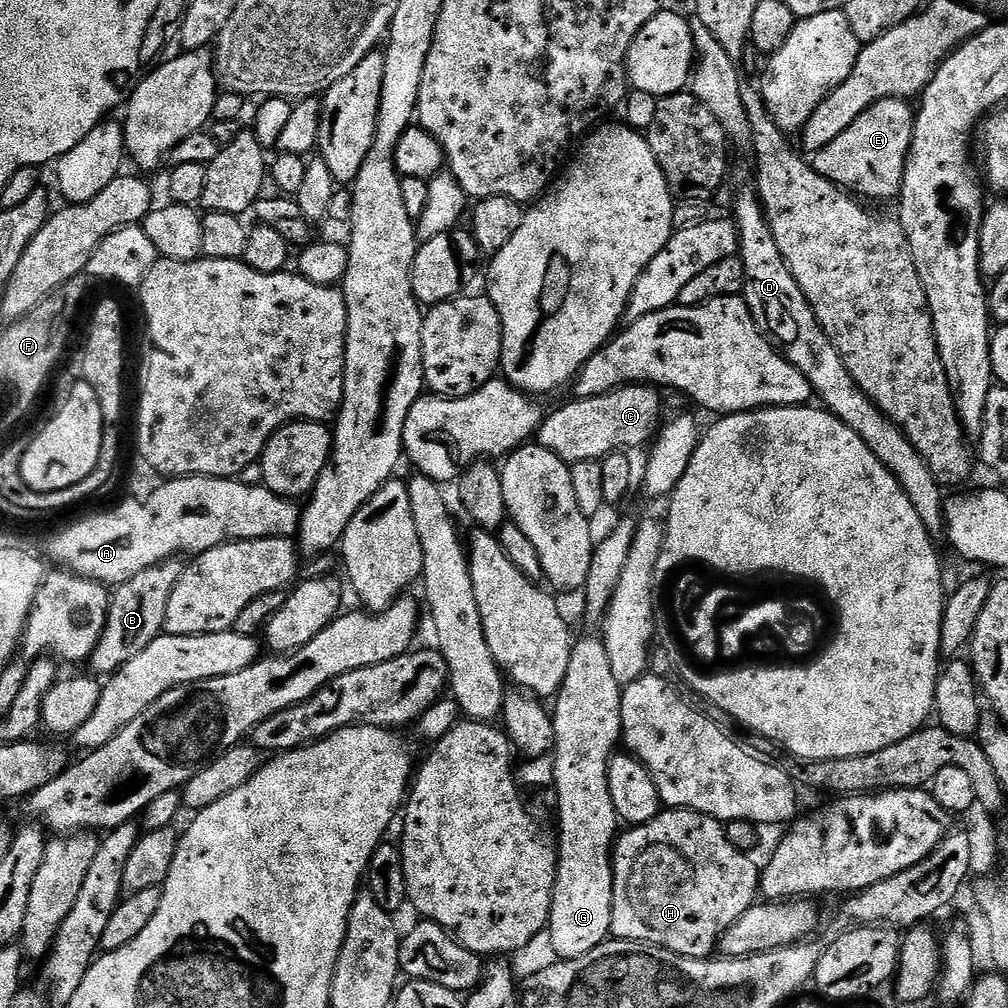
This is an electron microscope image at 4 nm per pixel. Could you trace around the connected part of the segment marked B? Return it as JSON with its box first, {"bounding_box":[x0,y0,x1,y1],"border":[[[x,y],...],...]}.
{"bounding_box":[90,558,186,674],"border":[[[180,558],[164,560],[142,570],[142,574],[134,574],[134,578],[115,585],[108,601],[106,626],[90,657],[93,673],[111,674],[118,671],[122,666],[126,666],[126,662],[130,662],[130,658],[142,654],[142,650],[146,650],[146,646],[150,646],[150,642],[154,642],[154,638],[164,632],[166,605],[170,602],[170,594],[174,594],[174,586],[178,586],[178,578],[182,578],[186,567],[185,561],[182,561]]]}

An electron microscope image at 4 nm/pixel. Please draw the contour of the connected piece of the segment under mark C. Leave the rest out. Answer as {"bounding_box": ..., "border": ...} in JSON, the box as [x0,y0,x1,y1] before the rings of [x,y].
{"bounding_box":[535,384,662,466],"border":[[[626,384],[594,398],[572,398],[569,404],[545,415],[540,429],[536,431],[535,443],[550,450],[569,466],[587,460],[601,461],[611,452],[633,450],[644,443],[647,445],[657,435],[662,422],[659,394],[652,386]]]}

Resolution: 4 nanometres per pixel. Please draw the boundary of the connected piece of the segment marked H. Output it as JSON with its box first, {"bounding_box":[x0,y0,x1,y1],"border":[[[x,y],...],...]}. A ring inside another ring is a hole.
{"bounding_box":[611,808,761,960],"border":[[[674,808],[671,810],[661,810],[652,821],[636,827],[629,827],[619,833],[618,839],[612,850],[612,873],[614,874],[614,910],[612,911],[612,931],[611,935],[617,940],[640,940],[643,944],[657,944],[660,948],[665,948],[671,952],[678,953],[679,956],[693,956],[699,960],[711,957],[717,951],[722,934],[750,906],[757,903],[760,896],[760,873],[761,869],[756,868],[756,864],[751,860],[749,853],[742,848],[736,848],[731,844],[727,836],[726,827],[721,821],[715,820],[713,816],[707,816],[701,812],[692,812],[689,808]]]}

